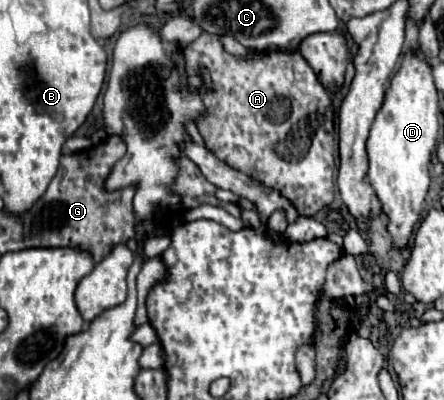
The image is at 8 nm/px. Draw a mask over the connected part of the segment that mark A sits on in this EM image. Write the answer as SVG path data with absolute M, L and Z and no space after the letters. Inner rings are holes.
M202 33L196 41L184 47L188 91L196 93L202 89L202 69L210 71L212 89L204 95L204 113L196 119L198 131L204 145L232 169L238 169L266 187L280 191L290 199L300 215L312 217L334 201L334 109L330 91L318 81L312 67L300 53L258 53L248 51L244 57L236 57L222 47L218 35ZM302 143L310 143L302 157Z

